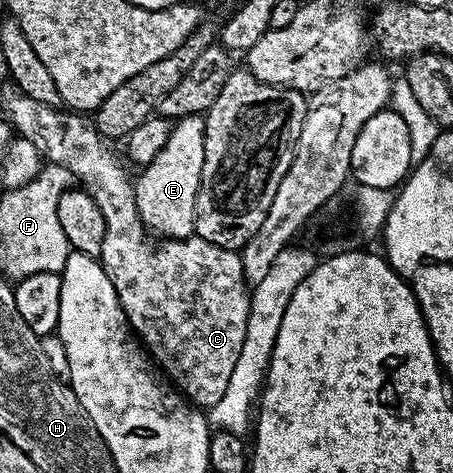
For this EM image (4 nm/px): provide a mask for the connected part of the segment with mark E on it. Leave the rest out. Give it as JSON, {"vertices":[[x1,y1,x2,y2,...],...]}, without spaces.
{"vertices":[[201,115,182,117,171,127,168,142,164,142,160,154,145,164,133,181,138,216,151,233,159,232,159,237,179,240,195,235,196,198,204,170,205,137,206,122]]}

